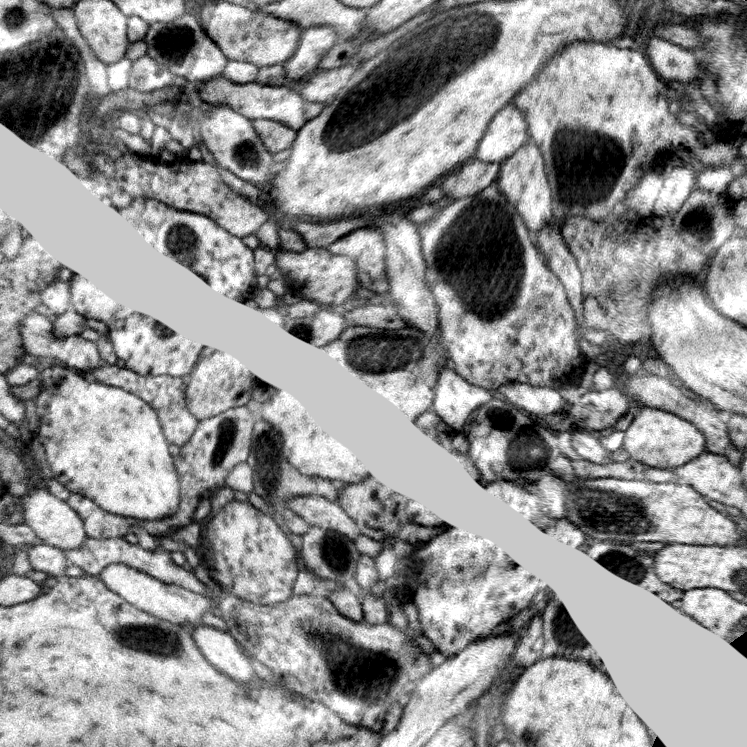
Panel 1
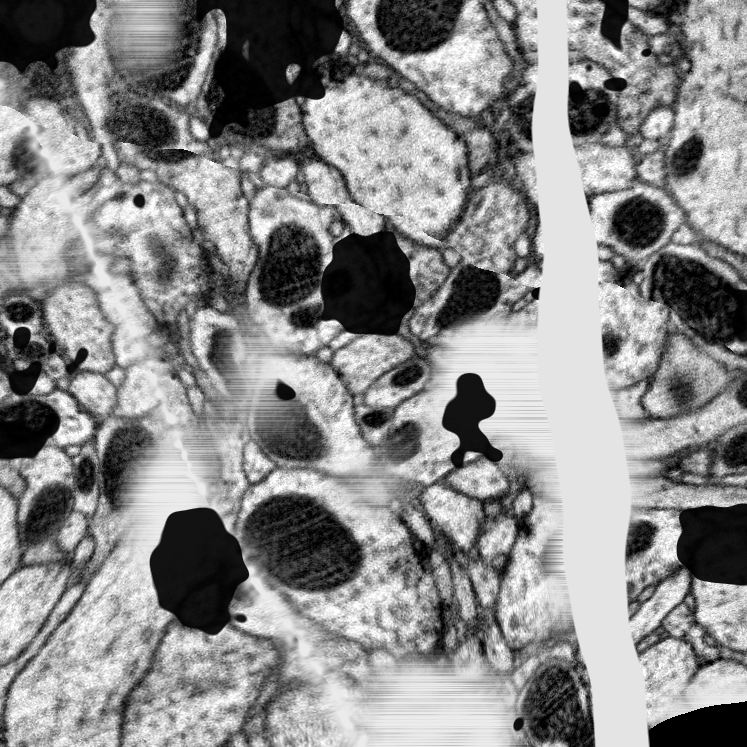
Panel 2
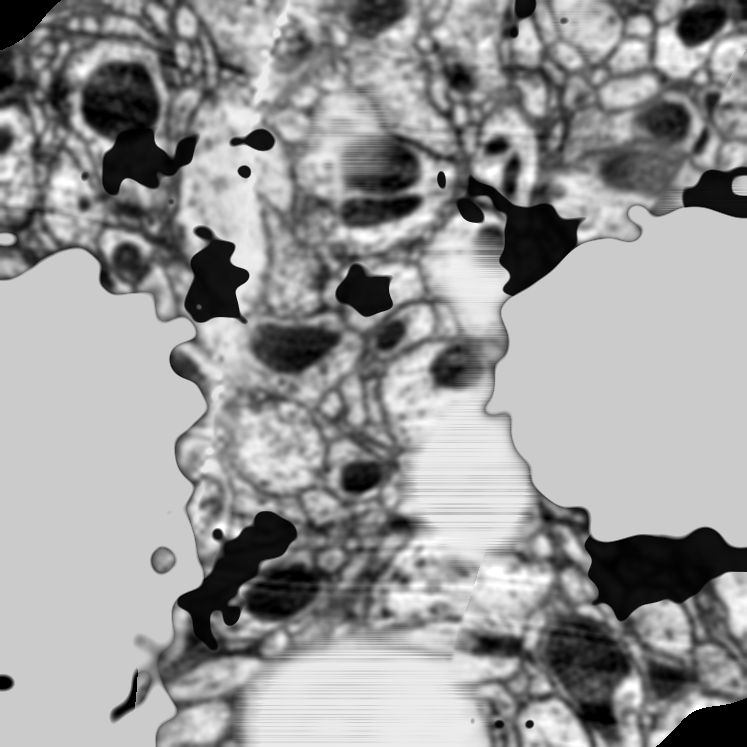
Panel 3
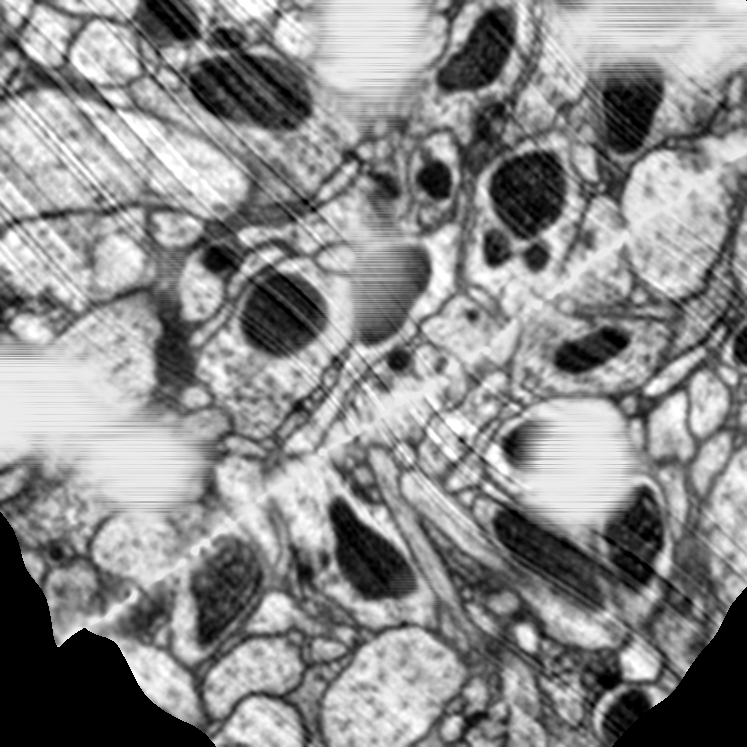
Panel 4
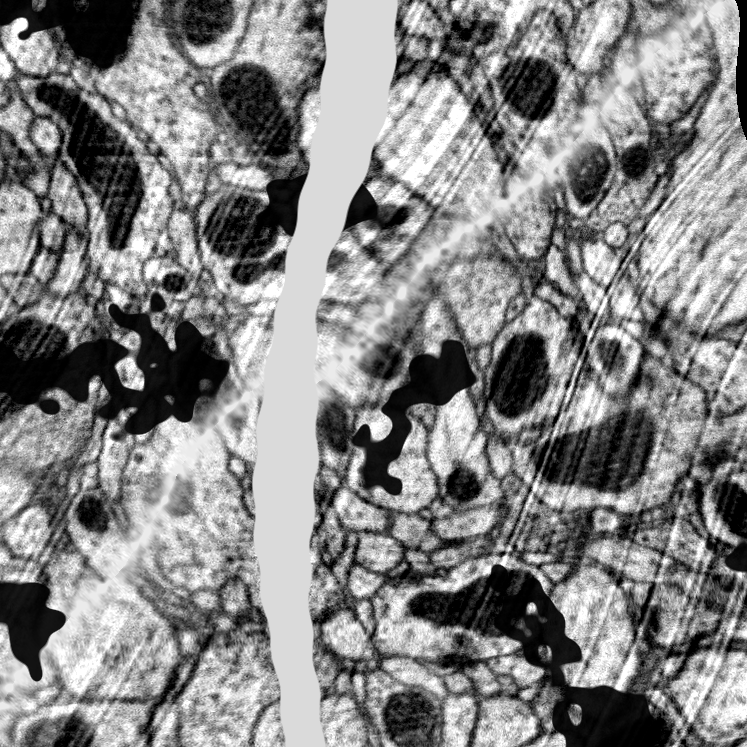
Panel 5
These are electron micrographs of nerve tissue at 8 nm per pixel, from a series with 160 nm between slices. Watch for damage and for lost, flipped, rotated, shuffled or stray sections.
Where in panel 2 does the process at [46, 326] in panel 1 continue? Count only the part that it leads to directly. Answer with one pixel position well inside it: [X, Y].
[327, 186]

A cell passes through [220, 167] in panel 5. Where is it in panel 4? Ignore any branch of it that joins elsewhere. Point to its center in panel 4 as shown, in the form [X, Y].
[584, 161]

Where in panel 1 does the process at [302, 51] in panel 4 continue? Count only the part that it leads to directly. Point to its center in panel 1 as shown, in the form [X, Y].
[307, 57]

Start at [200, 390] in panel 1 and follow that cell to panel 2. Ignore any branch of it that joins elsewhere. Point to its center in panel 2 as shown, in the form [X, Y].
[369, 357]

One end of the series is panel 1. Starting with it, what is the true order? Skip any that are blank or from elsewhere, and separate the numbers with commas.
1, 3, 2, 4, 5

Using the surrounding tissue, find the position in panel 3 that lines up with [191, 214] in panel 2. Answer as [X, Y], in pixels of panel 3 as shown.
[427, 67]

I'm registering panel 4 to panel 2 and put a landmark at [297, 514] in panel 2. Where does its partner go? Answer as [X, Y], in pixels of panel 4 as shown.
[312, 309]

